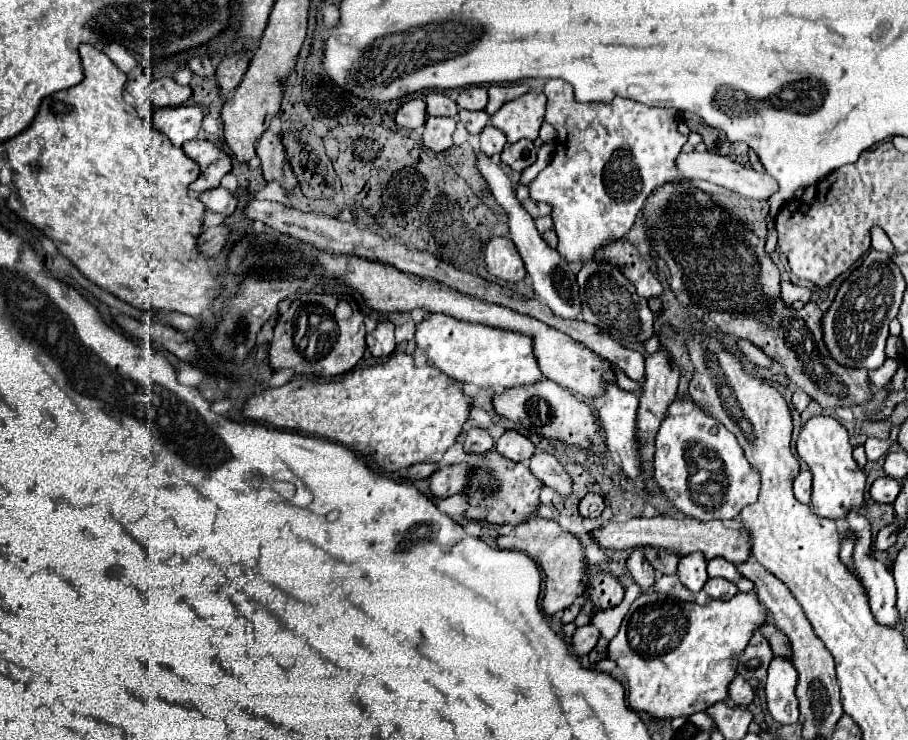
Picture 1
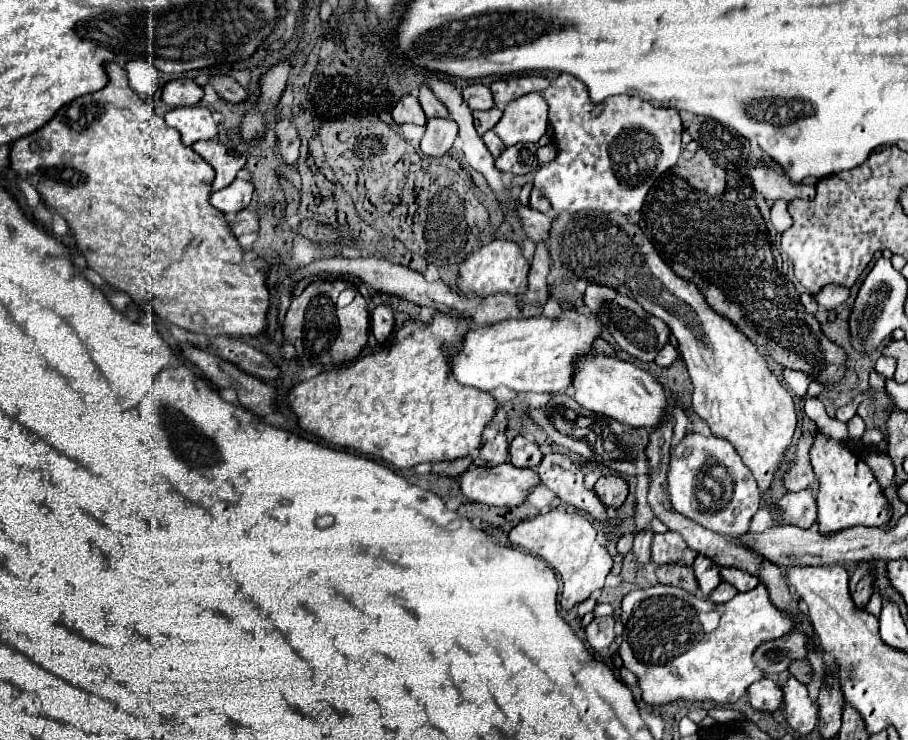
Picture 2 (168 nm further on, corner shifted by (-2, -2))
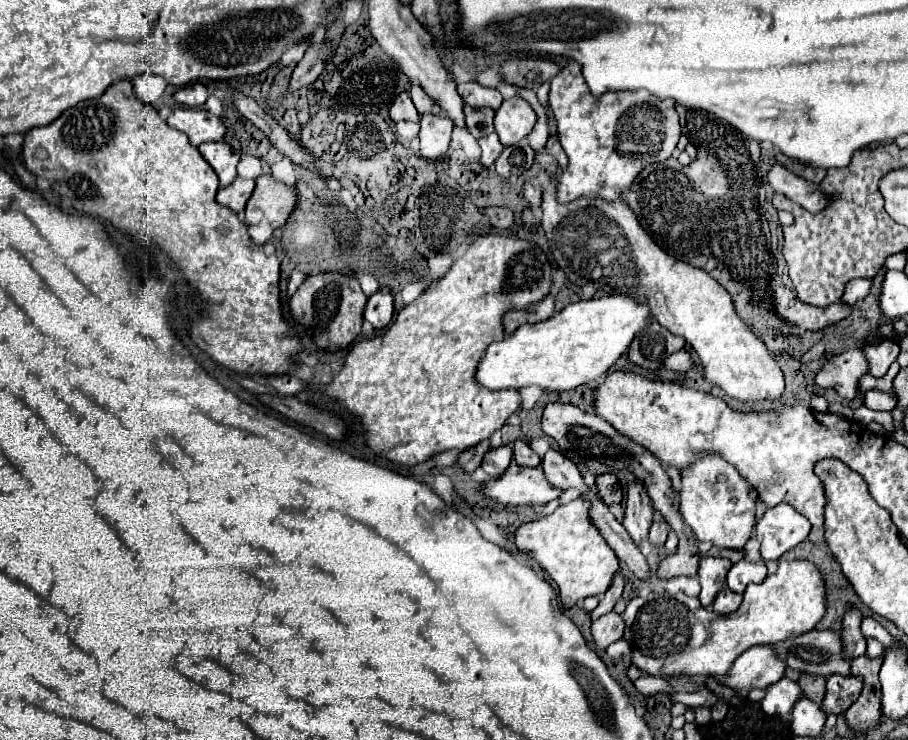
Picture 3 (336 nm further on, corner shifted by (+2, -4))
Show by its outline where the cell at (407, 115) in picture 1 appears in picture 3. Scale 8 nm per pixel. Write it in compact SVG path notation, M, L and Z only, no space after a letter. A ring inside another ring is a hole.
M401 92L401 94L393 100L393 104L391 104L391 108L389 108L389 116L391 116L393 122L401 122L401 120L419 122L419 114L417 114L417 110L415 110L415 106L413 106L413 102L411 102L409 92Z

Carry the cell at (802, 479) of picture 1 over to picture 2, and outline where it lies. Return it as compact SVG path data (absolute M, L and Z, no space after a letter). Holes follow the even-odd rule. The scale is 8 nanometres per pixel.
M809 490L803 492L789 492L779 502L779 520L777 524L793 524L799 528L811 528L817 520L817 504Z

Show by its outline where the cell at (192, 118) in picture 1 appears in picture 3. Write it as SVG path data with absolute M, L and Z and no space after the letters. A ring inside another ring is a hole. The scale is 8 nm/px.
M177 106L169 118L167 124L175 130L181 130L187 134L189 142L193 146L199 146L201 142L213 142L221 140L225 134L225 126L221 118L213 116L205 108L185 108Z

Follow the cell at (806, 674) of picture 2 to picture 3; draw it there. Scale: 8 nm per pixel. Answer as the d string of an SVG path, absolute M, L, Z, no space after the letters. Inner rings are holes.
M801 674L801 678L797 680L797 684L799 684L799 688L803 690L803 694L805 694L809 700L821 704L821 700L823 700L823 696L825 696L825 680L827 680L827 678L823 678L823 676L815 676L815 678L813 678L811 674Z

